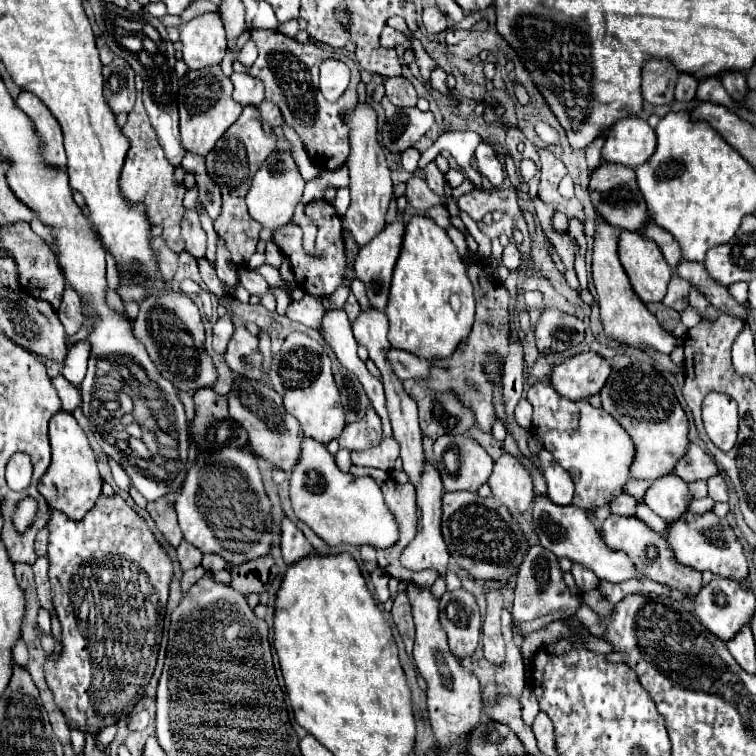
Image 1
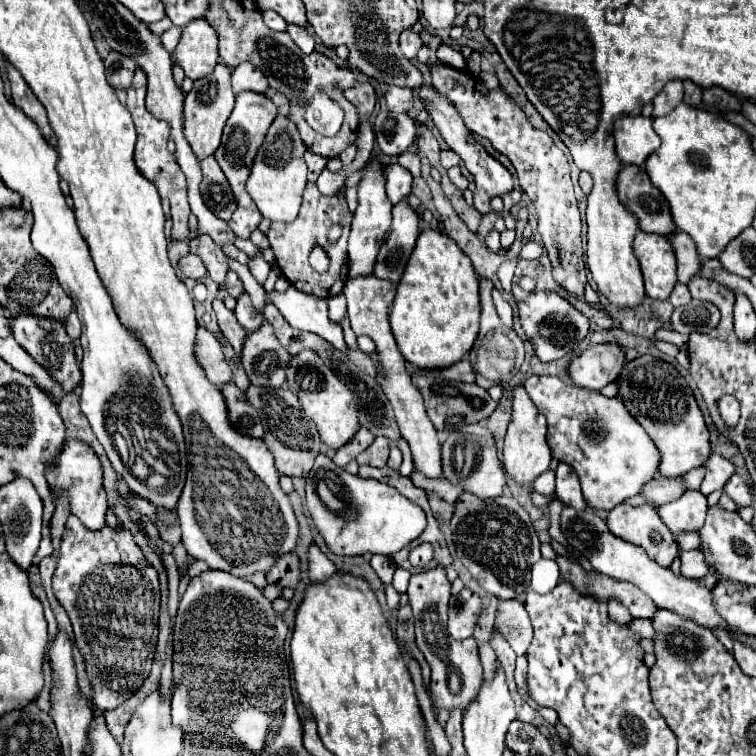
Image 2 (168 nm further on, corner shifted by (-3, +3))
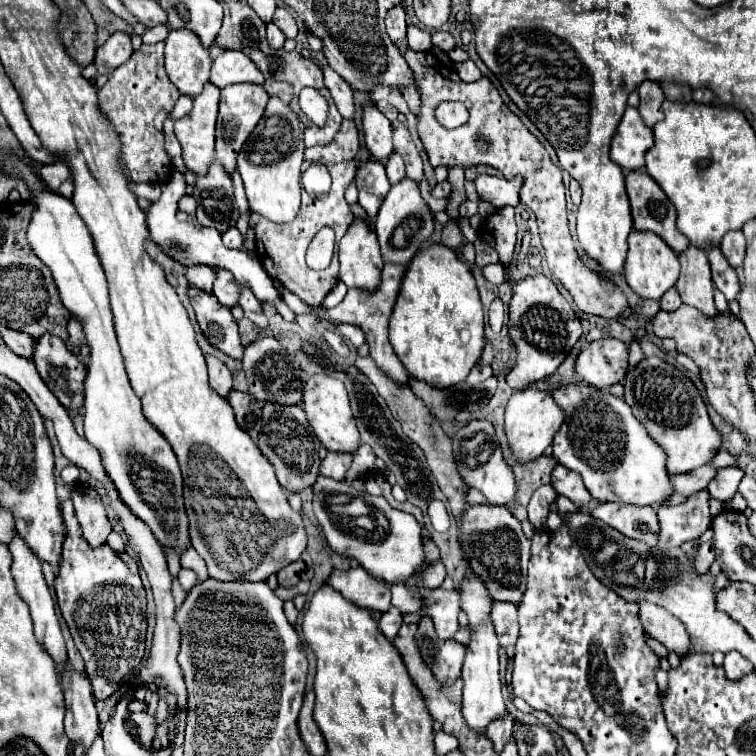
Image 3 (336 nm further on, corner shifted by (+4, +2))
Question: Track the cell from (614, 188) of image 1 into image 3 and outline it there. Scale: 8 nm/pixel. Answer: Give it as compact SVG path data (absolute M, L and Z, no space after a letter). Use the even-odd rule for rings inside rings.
M644 171L626 175L626 193L632 207L634 229L658 233L676 253L688 247L688 239L676 229L676 211L664 191Z

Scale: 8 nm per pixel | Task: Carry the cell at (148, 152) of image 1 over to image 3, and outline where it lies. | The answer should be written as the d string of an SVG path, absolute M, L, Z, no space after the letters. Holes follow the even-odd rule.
M164 43L142 45L134 51L132 57L110 75L106 85L98 91L98 97L100 107L108 113L108 119L122 139L122 159L130 179L152 185L164 183L172 171L172 163L164 151L164 135L154 127L154 117L160 111L170 113L180 97L180 91L168 81L164 69Z

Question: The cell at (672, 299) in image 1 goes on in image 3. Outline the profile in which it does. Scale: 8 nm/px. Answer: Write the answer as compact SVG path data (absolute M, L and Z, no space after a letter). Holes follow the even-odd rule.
M674 287L668 293L664 293L664 297L660 299L660 307L664 311L676 311L680 305L682 305L682 301L680 301L680 295L676 293Z

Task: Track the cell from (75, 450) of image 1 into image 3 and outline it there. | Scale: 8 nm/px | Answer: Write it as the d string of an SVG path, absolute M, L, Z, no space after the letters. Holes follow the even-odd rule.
M74 491L72 503L74 503L76 517L80 521L80 527L82 527L84 539L92 547L106 543L106 537L112 531L112 527L110 527L110 521L106 517L106 511L104 511L104 505L102 505L98 493L84 491L80 495L78 491Z

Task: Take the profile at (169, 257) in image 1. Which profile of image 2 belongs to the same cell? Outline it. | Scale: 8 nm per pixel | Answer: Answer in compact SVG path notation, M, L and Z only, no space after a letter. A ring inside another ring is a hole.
M187 254L185 258L181 258L179 270L187 278L193 278L193 280L201 280L201 278L207 276L207 268L205 268L203 260L199 260L199 256L195 256L195 254Z

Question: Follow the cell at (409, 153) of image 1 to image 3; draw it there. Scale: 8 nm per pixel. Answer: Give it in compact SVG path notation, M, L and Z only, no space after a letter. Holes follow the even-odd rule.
M392 153L388 163L386 163L386 171L388 171L388 179L392 185L400 183L406 177L406 169L404 169L404 161L398 153Z

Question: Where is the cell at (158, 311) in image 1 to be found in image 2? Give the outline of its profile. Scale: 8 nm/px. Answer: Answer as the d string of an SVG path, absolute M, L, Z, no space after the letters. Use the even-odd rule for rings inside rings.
M199 328L197 350L199 350L199 362L203 362L205 372L207 372L207 378L209 378L213 384L223 386L223 384L231 382L233 372L231 372L231 366L225 362L221 344L219 344L217 338L215 338L209 330L205 330L205 328Z

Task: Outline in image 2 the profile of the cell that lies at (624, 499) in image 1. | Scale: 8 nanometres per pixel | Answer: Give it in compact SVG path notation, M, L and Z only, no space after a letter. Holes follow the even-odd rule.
M655 476L655 480L651 480L651 484L647 484L647 488L643 488L641 494L647 500L651 500L653 506L661 506L671 500L677 500L679 496L683 496L685 490L687 490L687 486L685 486L683 478Z

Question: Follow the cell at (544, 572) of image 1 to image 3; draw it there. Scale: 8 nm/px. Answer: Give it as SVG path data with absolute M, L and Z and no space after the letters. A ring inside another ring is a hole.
M638 601L638 613L644 631L658 639L666 649L684 655L690 651L690 637L684 629L684 625L672 617L666 609L660 609L658 605L652 605L650 601Z

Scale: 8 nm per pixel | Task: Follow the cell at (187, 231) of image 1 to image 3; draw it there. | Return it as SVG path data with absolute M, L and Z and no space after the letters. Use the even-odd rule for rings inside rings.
M214 269L214 289L212 293L216 295L216 299L226 305L232 307L238 303L238 285L232 277L232 273L228 273L226 269Z

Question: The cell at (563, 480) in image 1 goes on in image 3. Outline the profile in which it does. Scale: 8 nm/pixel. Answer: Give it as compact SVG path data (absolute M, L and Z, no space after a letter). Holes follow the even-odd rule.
M556 465L554 471L552 471L552 487L556 489L558 495L568 497L578 507L586 507L592 499L590 493L586 491L586 487L584 487L580 475L562 467L562 465Z

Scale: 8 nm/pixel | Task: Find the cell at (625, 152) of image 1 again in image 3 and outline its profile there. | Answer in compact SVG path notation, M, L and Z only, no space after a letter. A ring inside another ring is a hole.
M628 107L610 147L610 159L626 171L644 167L644 153L652 147L654 135L652 129L644 125L638 109Z

